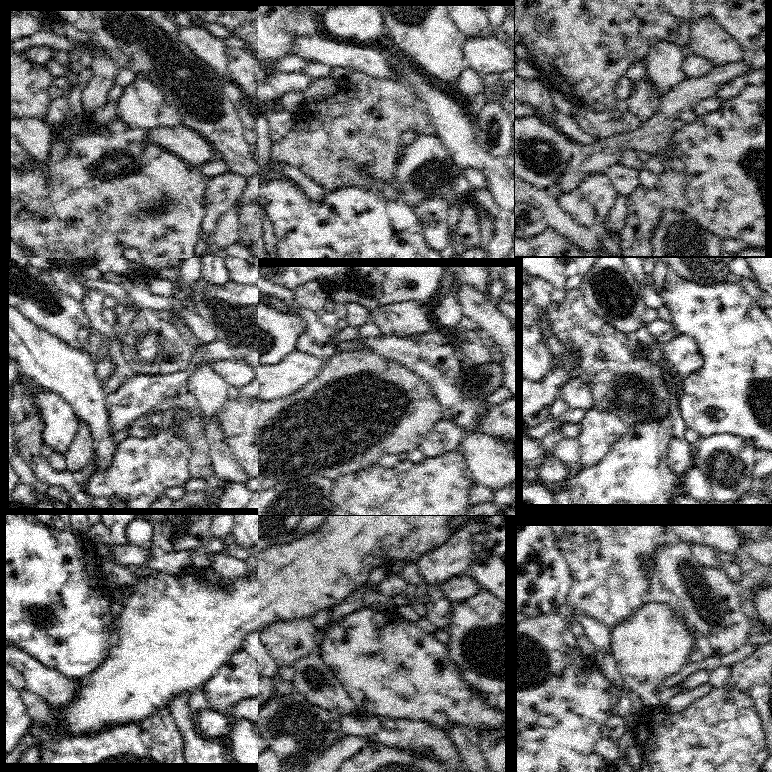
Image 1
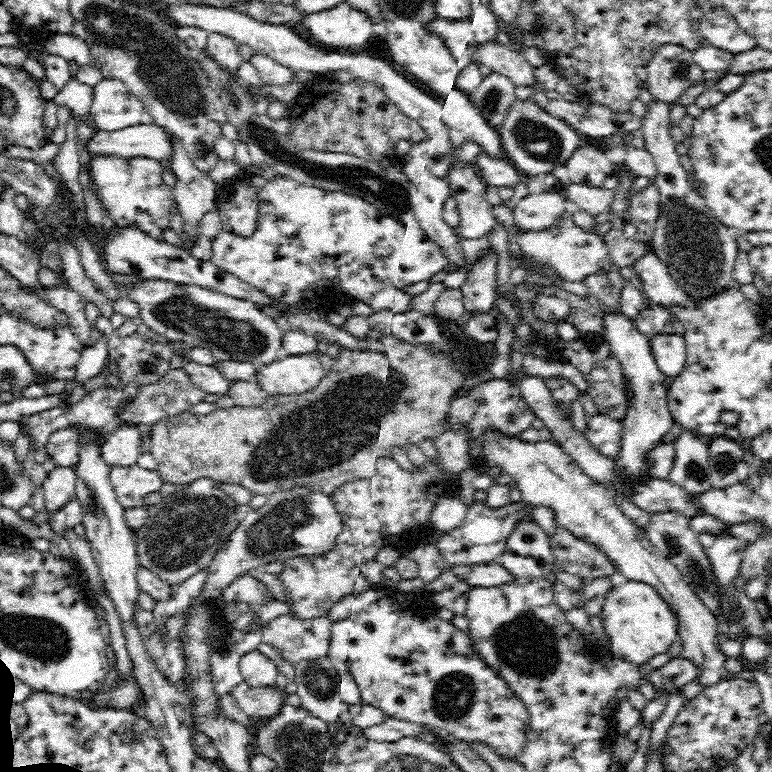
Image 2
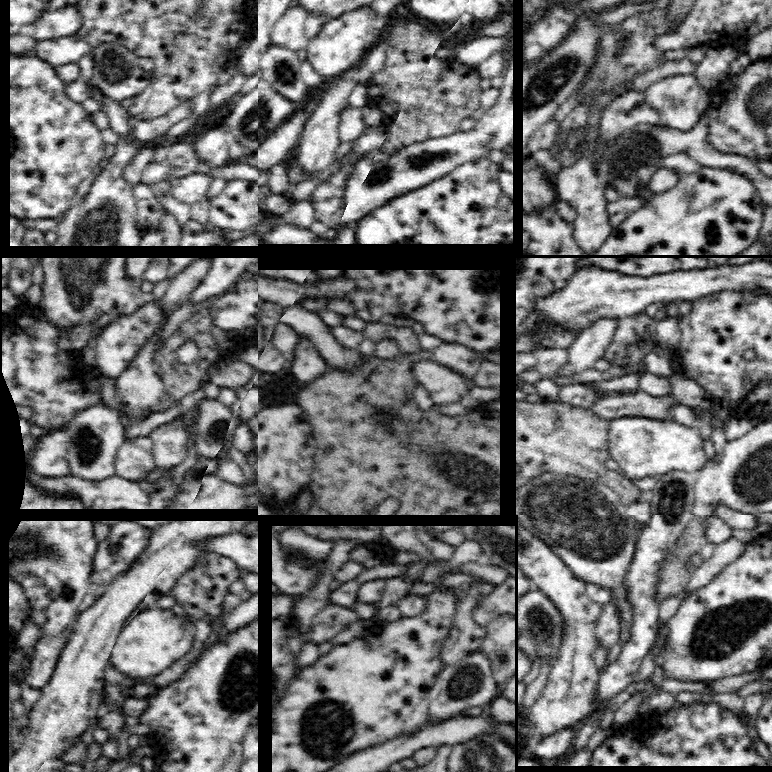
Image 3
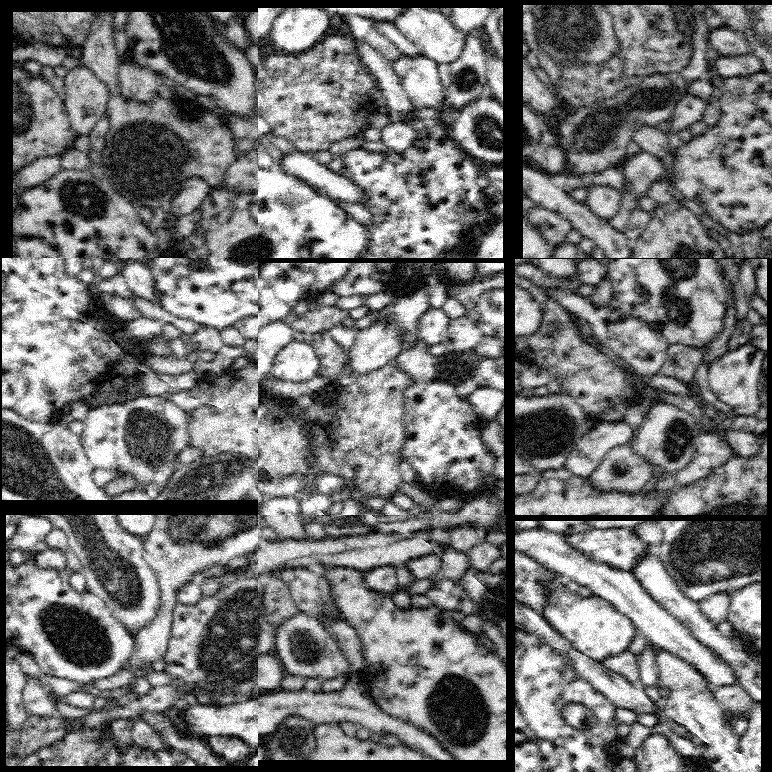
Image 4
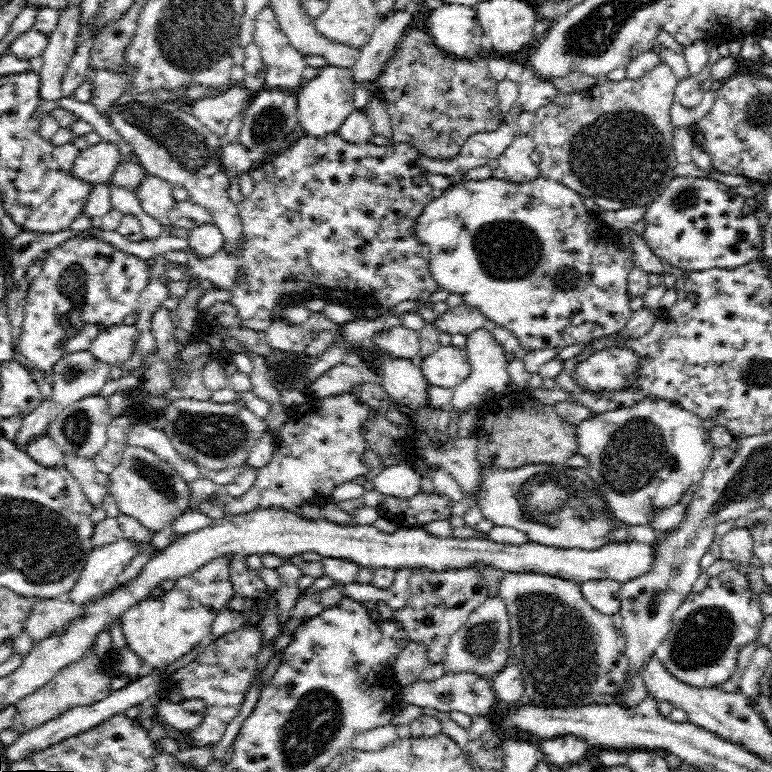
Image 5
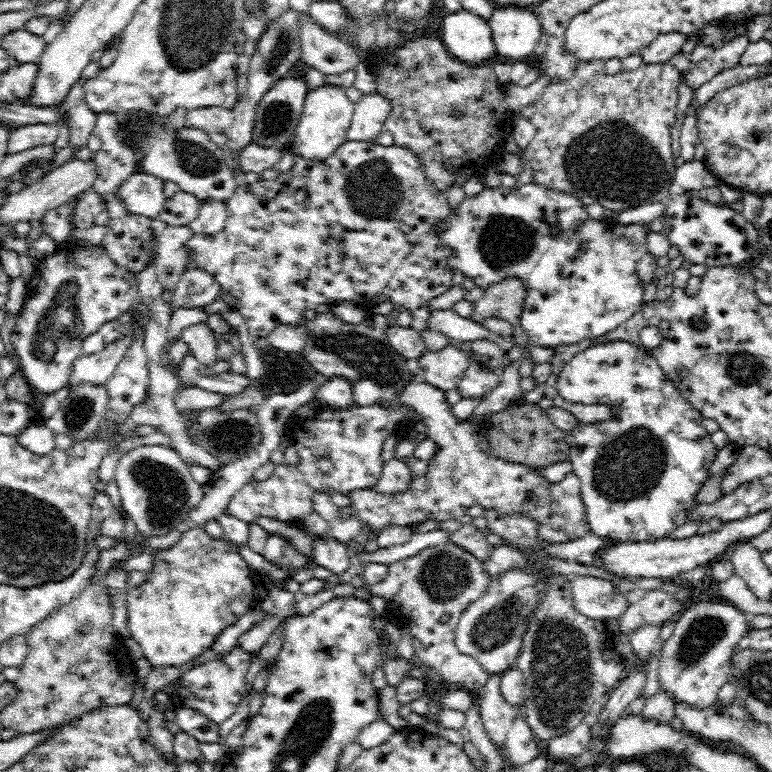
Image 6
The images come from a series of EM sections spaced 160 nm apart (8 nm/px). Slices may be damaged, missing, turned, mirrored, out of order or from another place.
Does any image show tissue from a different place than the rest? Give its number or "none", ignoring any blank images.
none

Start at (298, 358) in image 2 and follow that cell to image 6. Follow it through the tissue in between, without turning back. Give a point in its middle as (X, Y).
(443, 369)

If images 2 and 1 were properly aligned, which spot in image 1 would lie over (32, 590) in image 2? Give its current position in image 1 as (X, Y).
(39, 571)

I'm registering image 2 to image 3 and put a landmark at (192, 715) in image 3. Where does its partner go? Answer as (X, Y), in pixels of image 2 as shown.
(585, 691)

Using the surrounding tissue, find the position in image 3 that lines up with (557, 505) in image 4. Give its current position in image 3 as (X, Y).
(201, 526)

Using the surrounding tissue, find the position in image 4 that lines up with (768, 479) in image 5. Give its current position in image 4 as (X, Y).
(16, 472)

